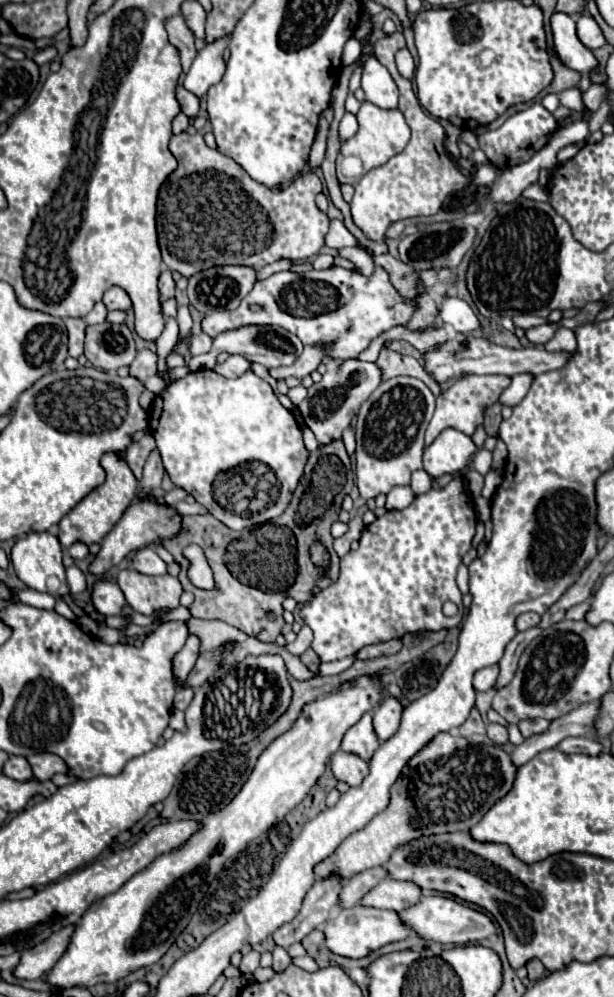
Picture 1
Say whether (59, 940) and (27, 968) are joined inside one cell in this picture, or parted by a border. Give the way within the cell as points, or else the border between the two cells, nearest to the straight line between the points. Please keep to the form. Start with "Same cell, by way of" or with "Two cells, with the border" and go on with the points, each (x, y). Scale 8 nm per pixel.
Same cell, by way of (46, 958)

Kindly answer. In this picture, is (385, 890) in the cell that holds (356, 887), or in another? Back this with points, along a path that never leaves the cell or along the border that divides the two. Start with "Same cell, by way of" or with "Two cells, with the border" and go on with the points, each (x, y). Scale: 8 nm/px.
Two cells, with the border (360, 903), (361, 898), (364, 898), (365, 894), (369, 893), (369, 890), (374, 889), (380, 881), (389, 878)

